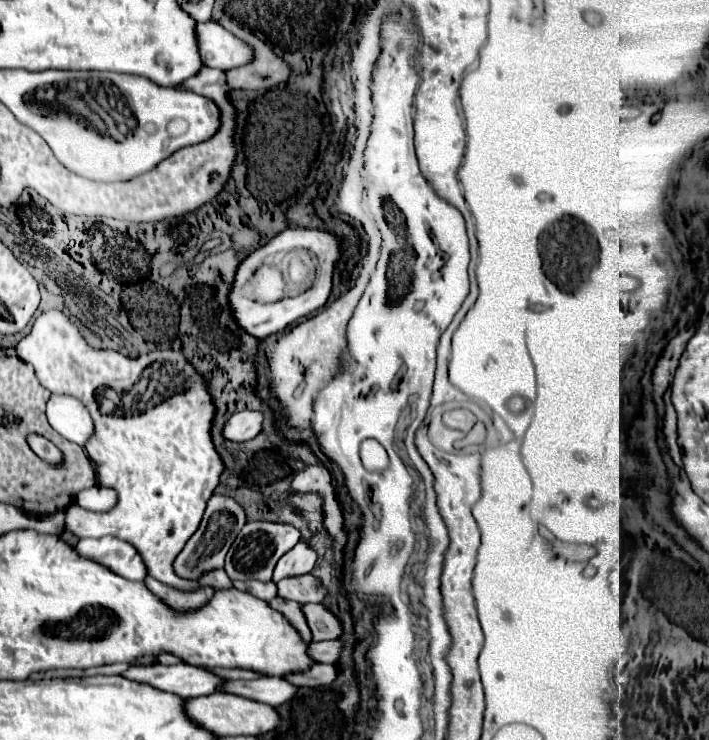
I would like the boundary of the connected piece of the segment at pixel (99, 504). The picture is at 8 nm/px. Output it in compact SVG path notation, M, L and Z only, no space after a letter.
M91 487L91 489L83 489L83 493L79 493L77 497L77 505L89 511L109 511L115 505L115 491L107 489L107 487Z

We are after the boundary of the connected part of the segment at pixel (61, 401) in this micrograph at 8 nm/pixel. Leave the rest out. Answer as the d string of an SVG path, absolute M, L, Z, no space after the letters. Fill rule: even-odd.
M51 395L47 401L49 425L65 439L85 445L93 433L93 421L81 401L67 395Z

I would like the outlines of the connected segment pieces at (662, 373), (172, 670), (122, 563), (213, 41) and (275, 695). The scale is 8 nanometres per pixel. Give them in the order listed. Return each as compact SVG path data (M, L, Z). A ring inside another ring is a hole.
M657 361L651 385L653 385L653 401L659 411L663 411L663 393L669 387L669 375L671 375L671 361Z
M179 663L179 665L131 665L127 671L123 671L123 675L127 675L129 681L139 681L145 685L151 685L159 691L167 691L167 693L175 693L177 697L201 697L201 695L211 695L215 691L219 691L221 687L221 677L187 665L187 663Z
M115 537L101 539L81 539L75 545L75 551L81 557L87 557L95 563L105 565L119 577L127 577L129 581L143 581L147 577L147 569L135 549L127 541Z
M213 21L197 23L195 33L199 39L199 55L207 67L225 71L241 67L253 59L253 51L245 41L237 39Z
M259 677L253 681L227 681L221 691L275 707L283 701L289 701L295 695L297 687L281 677Z

